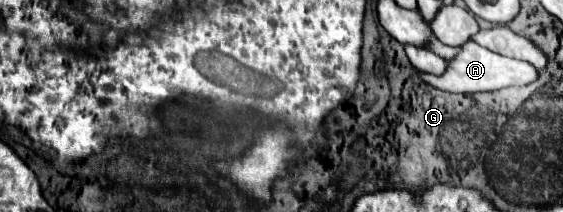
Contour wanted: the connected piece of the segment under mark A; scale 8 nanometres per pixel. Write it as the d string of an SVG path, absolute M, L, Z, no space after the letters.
M469 40L469 44L463 44L459 56L455 56L447 64L449 64L449 68L447 68L445 76L421 74L421 78L435 88L441 88L441 90L447 90L447 92L465 92L465 94L495 92L495 90L501 90L501 88L507 88L507 86L527 86L527 84L531 84L539 78L539 72L533 64L489 52L489 50L481 48L479 44L475 44L473 40Z

